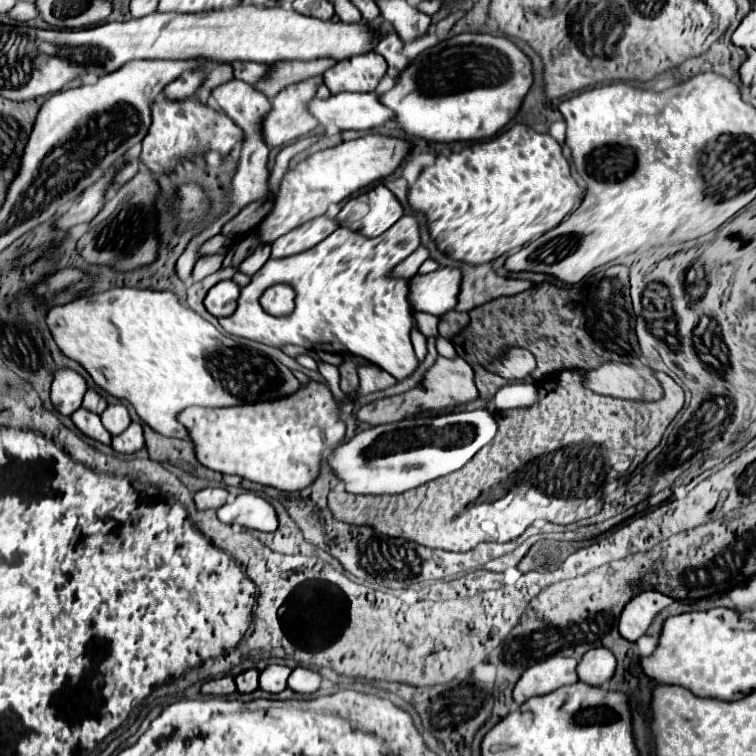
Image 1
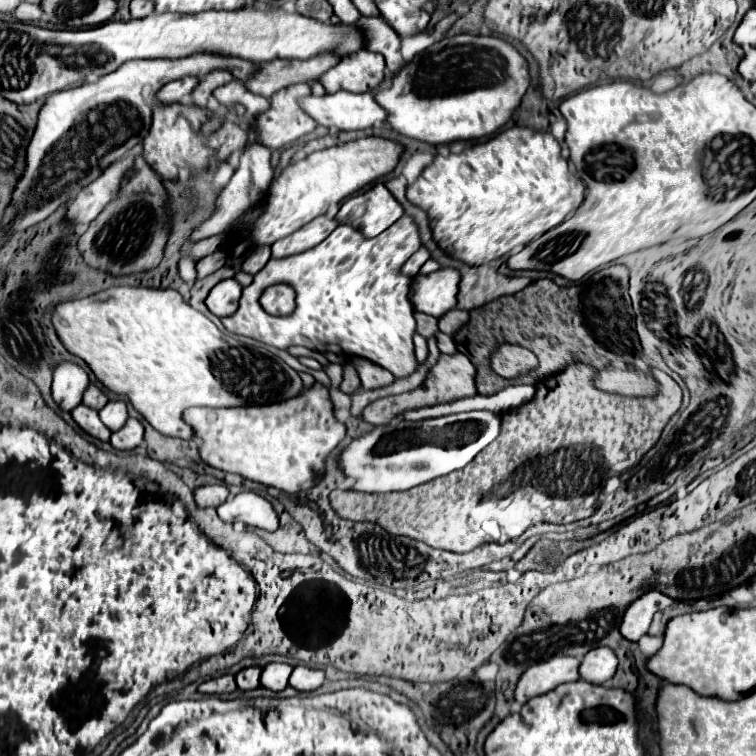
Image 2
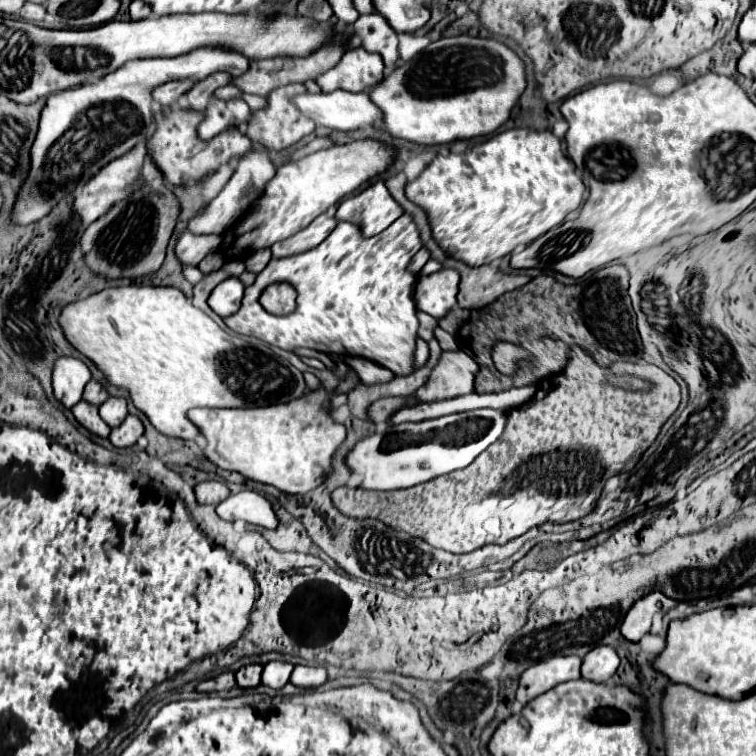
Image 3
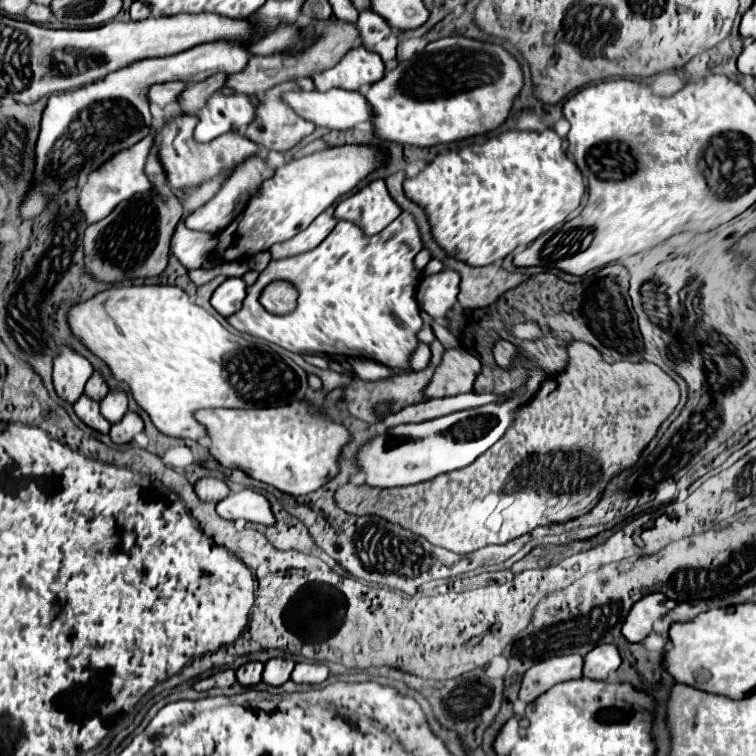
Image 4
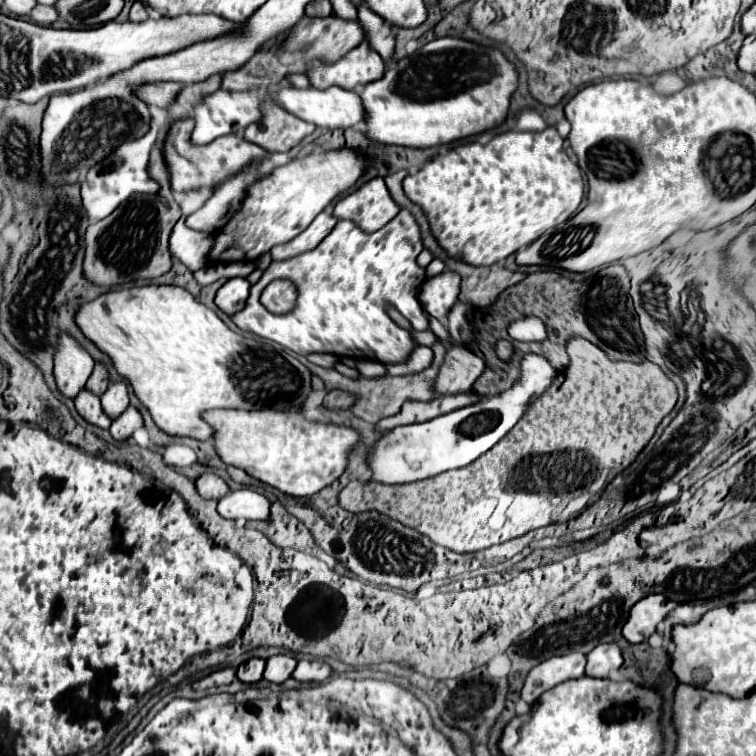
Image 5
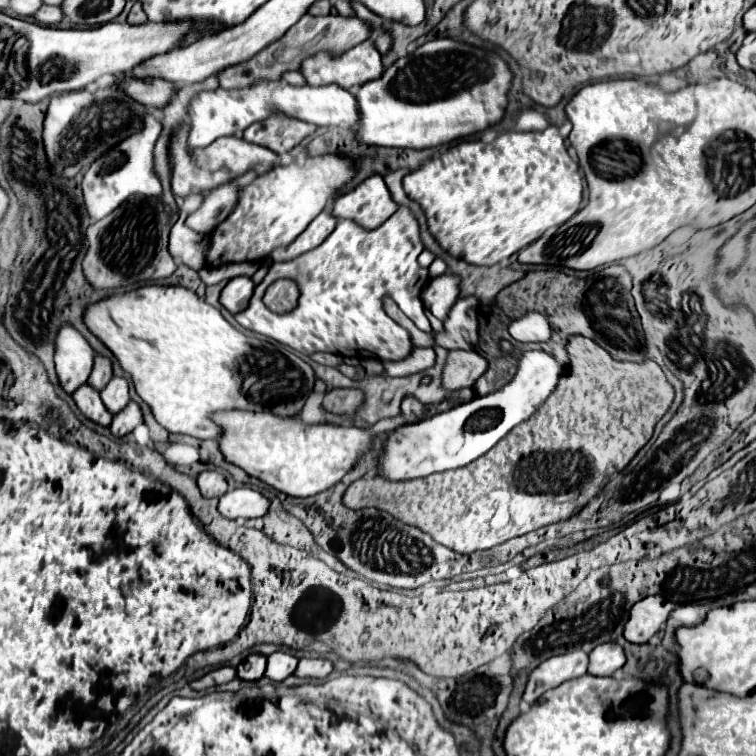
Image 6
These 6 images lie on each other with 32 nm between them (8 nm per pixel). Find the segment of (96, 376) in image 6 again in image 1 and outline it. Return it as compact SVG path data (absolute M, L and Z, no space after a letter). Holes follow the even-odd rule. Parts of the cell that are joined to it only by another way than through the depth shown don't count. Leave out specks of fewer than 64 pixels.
M88 390L88 392L86 392L86 396L84 396L82 406L84 406L86 410L94 412L94 414L100 414L100 412L104 412L104 408L106 408L106 400L104 400L98 392Z

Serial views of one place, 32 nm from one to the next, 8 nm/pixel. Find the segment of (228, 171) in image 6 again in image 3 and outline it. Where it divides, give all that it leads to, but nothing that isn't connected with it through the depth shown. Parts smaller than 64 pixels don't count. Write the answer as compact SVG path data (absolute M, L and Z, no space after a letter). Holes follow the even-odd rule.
M178 108L178 110L170 110L170 112L158 112L154 116L154 120L156 120L156 130L148 138L148 156L156 160L156 166L164 174L164 180L172 186L182 184L184 180L200 180L202 176L216 172L218 166L230 162L232 156L242 156L248 150L252 150L252 142L238 128L228 128L228 132L220 132L220 136L216 136L216 140L196 140L196 124L200 124L200 112L188 112L184 108Z

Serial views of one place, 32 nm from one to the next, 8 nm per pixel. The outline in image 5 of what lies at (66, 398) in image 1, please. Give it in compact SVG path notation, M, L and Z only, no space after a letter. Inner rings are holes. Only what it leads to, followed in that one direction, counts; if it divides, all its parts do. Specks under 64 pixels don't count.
M68 334L60 336L58 352L54 356L54 378L60 394L74 400L78 392L84 390L84 384L92 370L94 362L88 352L80 348L80 344Z

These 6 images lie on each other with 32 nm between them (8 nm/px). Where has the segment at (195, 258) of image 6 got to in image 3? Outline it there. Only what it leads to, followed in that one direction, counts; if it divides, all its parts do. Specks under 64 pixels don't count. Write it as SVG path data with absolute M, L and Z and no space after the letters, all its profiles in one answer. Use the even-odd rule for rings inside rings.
M184 232L176 244L176 254L182 262L198 266L208 254L216 252L222 246L222 236L194 236Z

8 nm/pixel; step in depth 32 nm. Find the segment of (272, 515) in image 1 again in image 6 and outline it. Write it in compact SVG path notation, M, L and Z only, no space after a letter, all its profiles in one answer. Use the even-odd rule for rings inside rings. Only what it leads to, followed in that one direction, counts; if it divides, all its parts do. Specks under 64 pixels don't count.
M250 488L228 490L218 504L218 512L226 518L260 518L266 516L270 500L264 498L260 492Z

